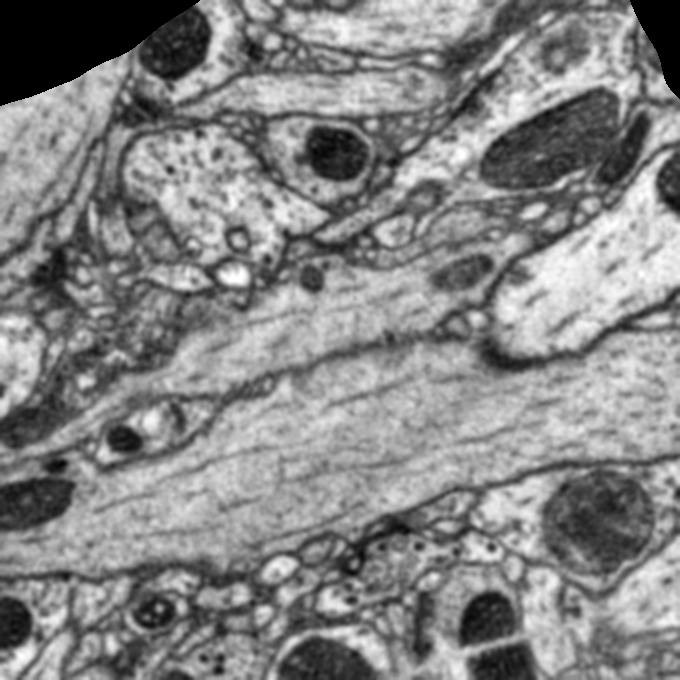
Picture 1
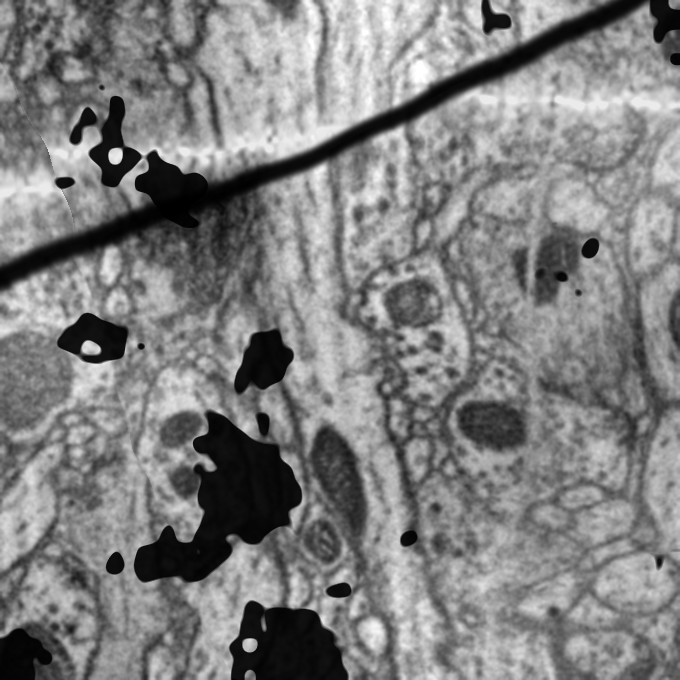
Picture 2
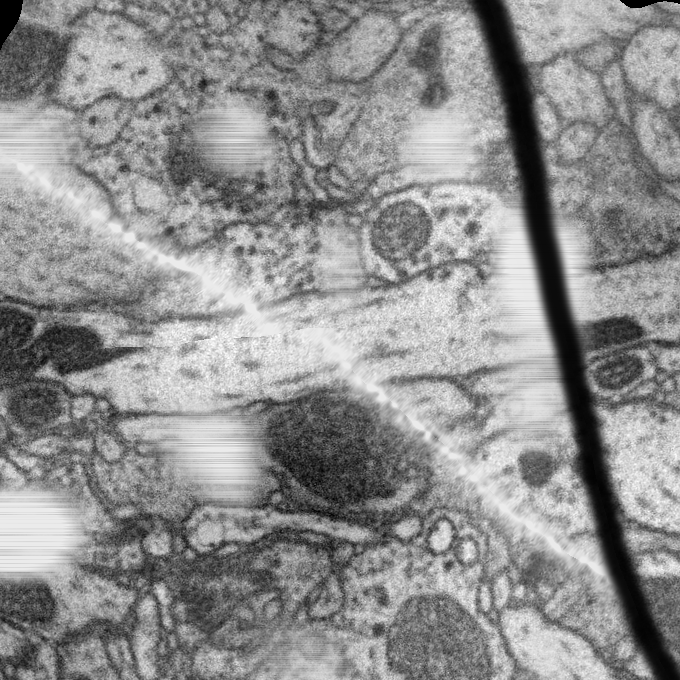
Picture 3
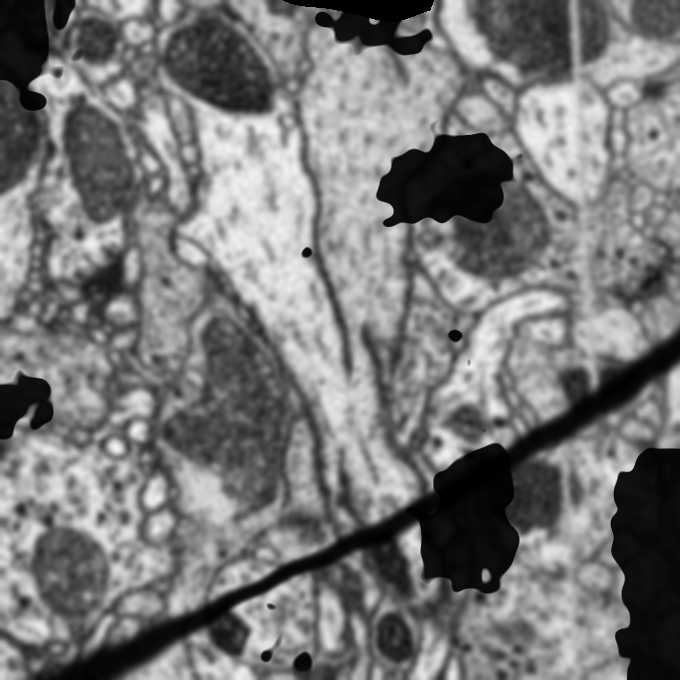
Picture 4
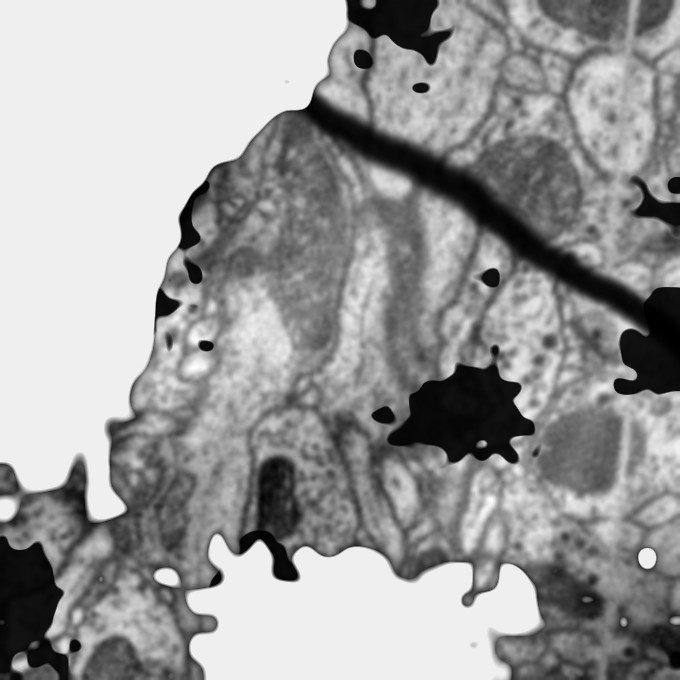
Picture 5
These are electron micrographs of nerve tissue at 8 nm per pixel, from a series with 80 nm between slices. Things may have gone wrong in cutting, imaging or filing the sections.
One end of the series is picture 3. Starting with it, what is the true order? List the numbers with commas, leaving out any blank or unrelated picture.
3, 2, 4, 5, 1

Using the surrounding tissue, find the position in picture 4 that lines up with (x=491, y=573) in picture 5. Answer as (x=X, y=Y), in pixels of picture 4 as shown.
(x=451, y=623)

